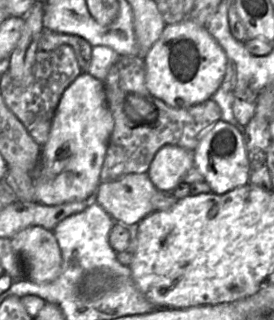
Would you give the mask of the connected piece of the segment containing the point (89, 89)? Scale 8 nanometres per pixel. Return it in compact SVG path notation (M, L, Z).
M81 73L63 92L53 117L47 141L41 147L33 186L37 202L60 205L93 199L114 129L102 81Z

